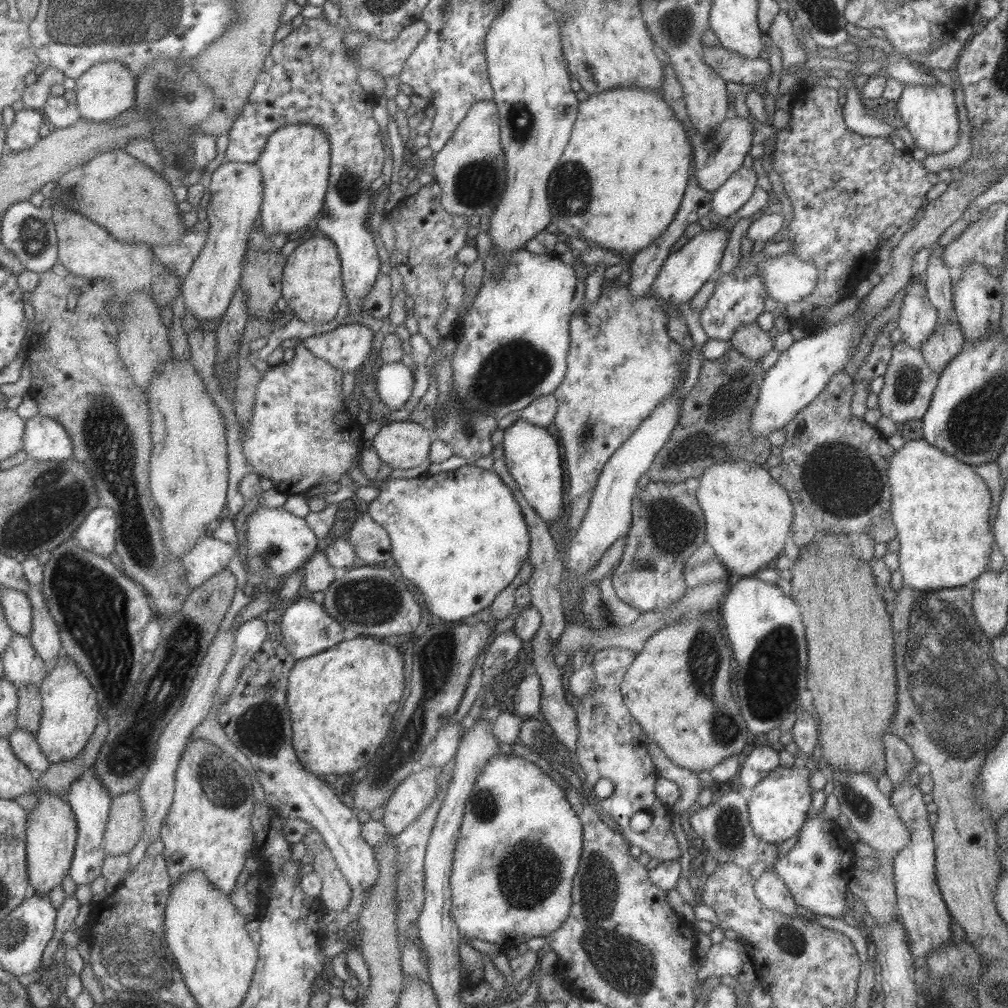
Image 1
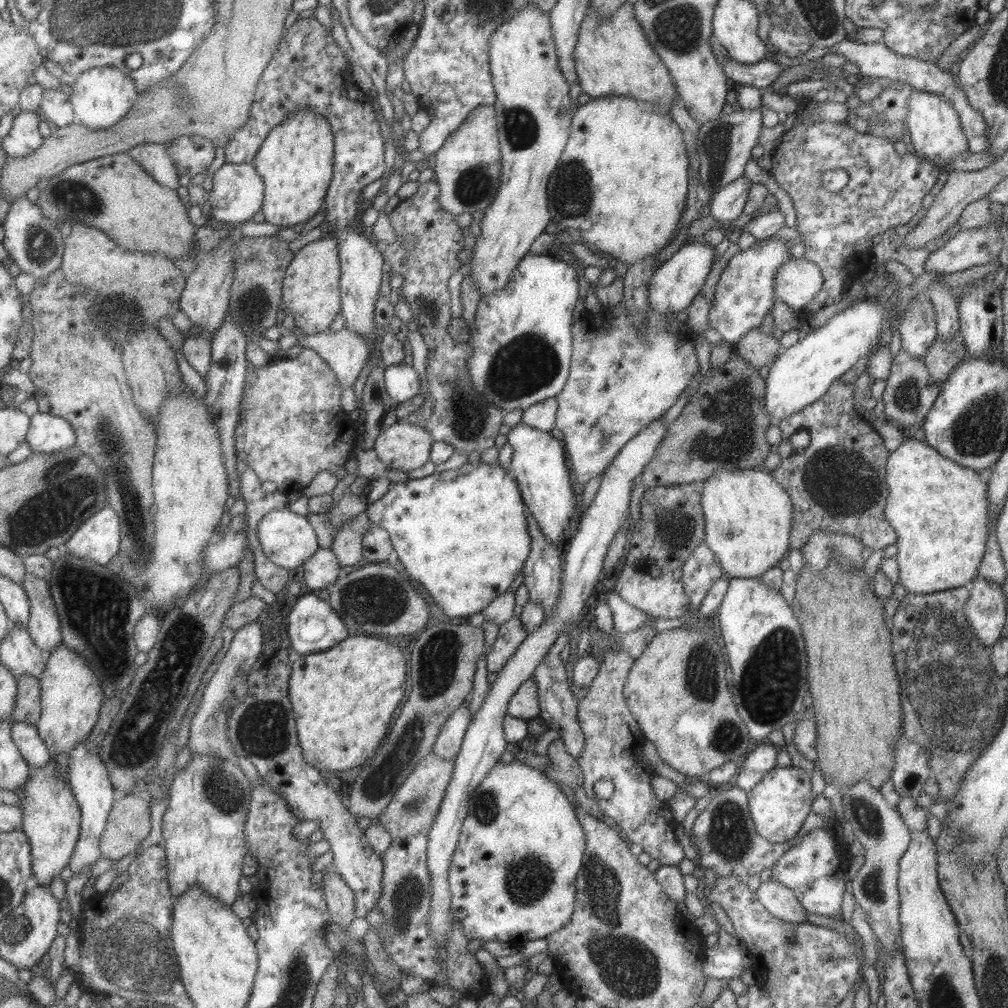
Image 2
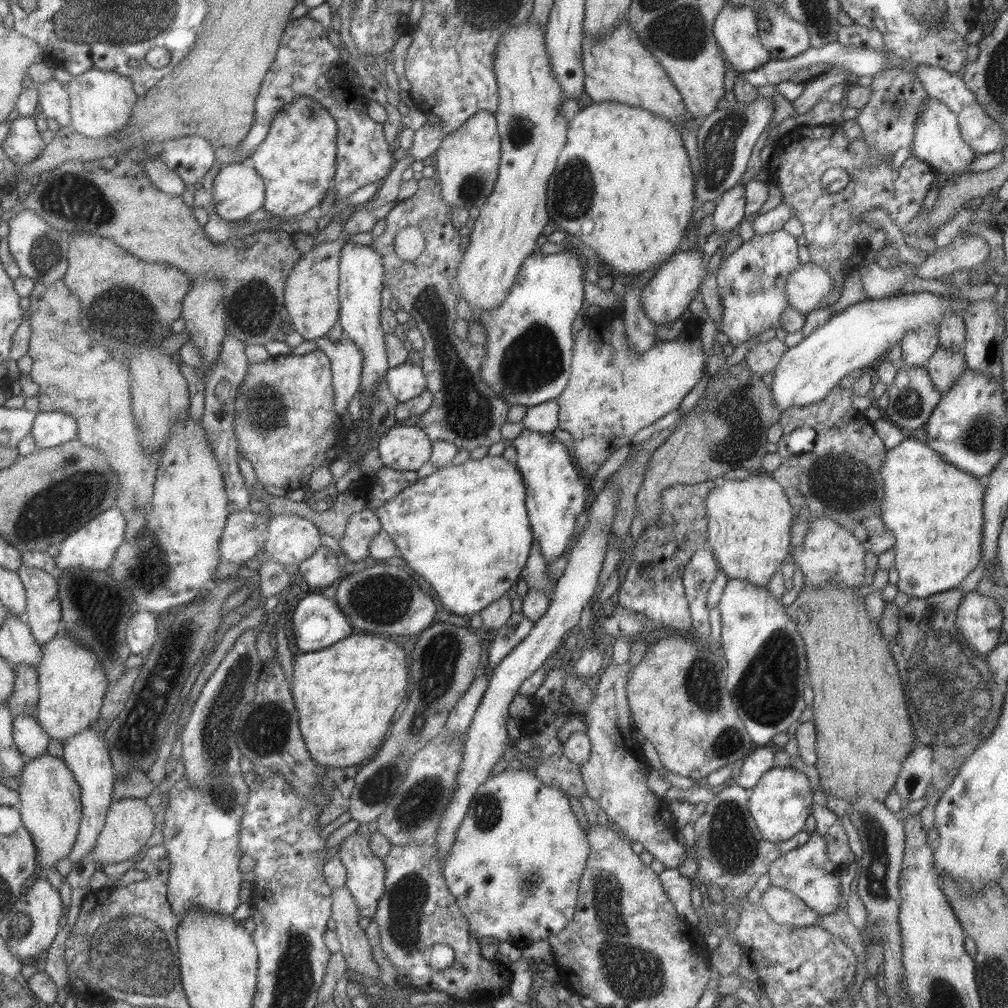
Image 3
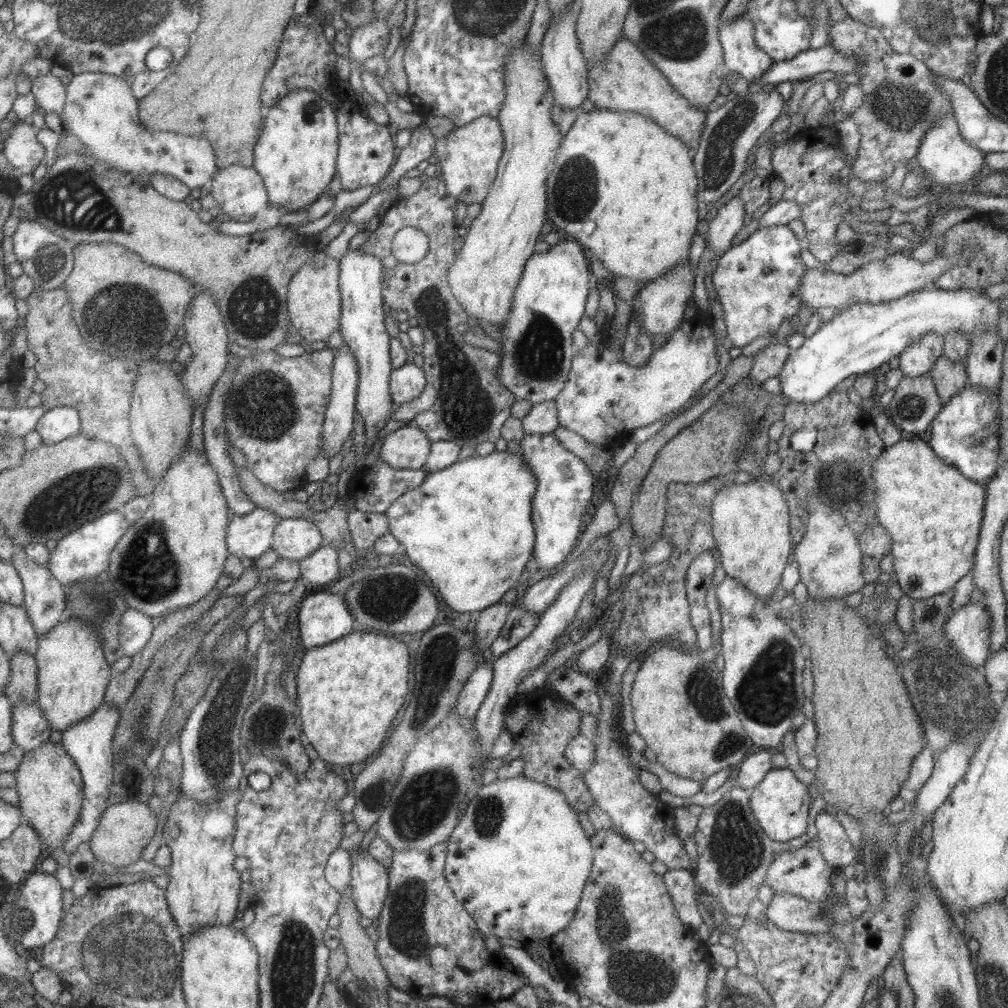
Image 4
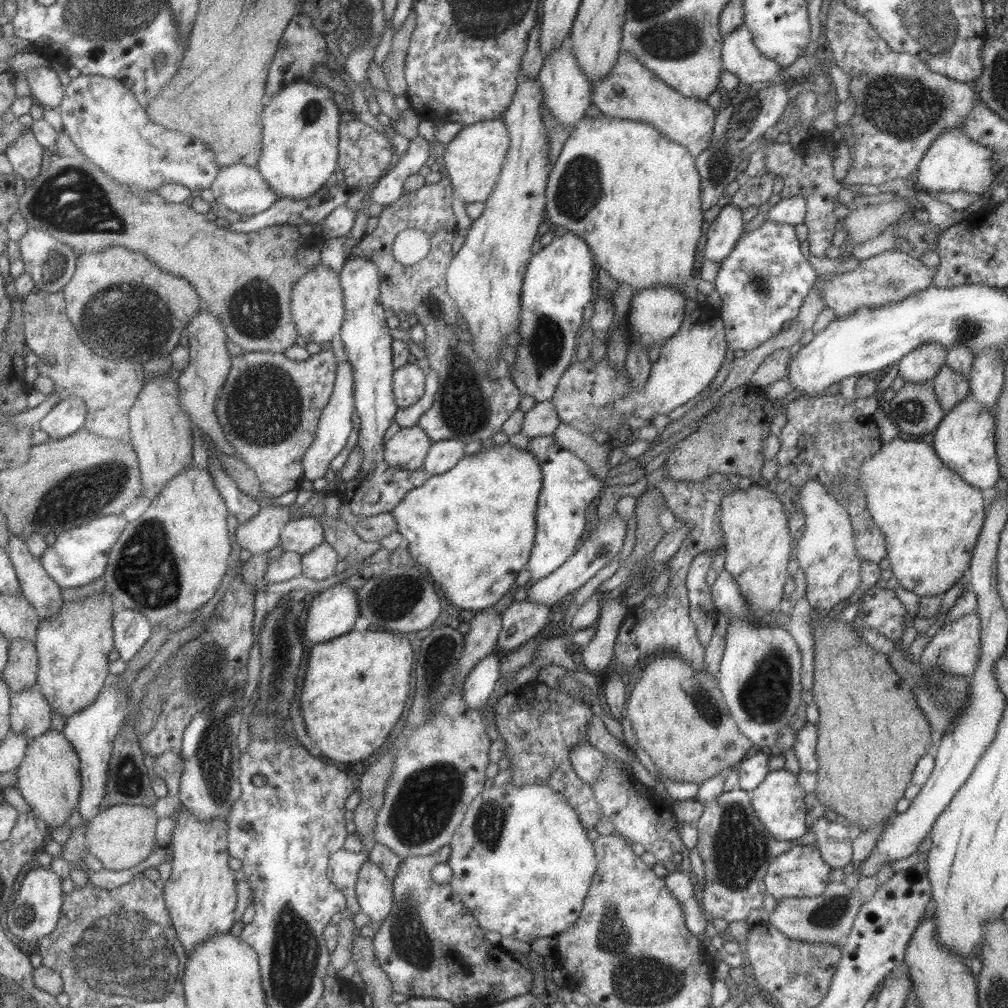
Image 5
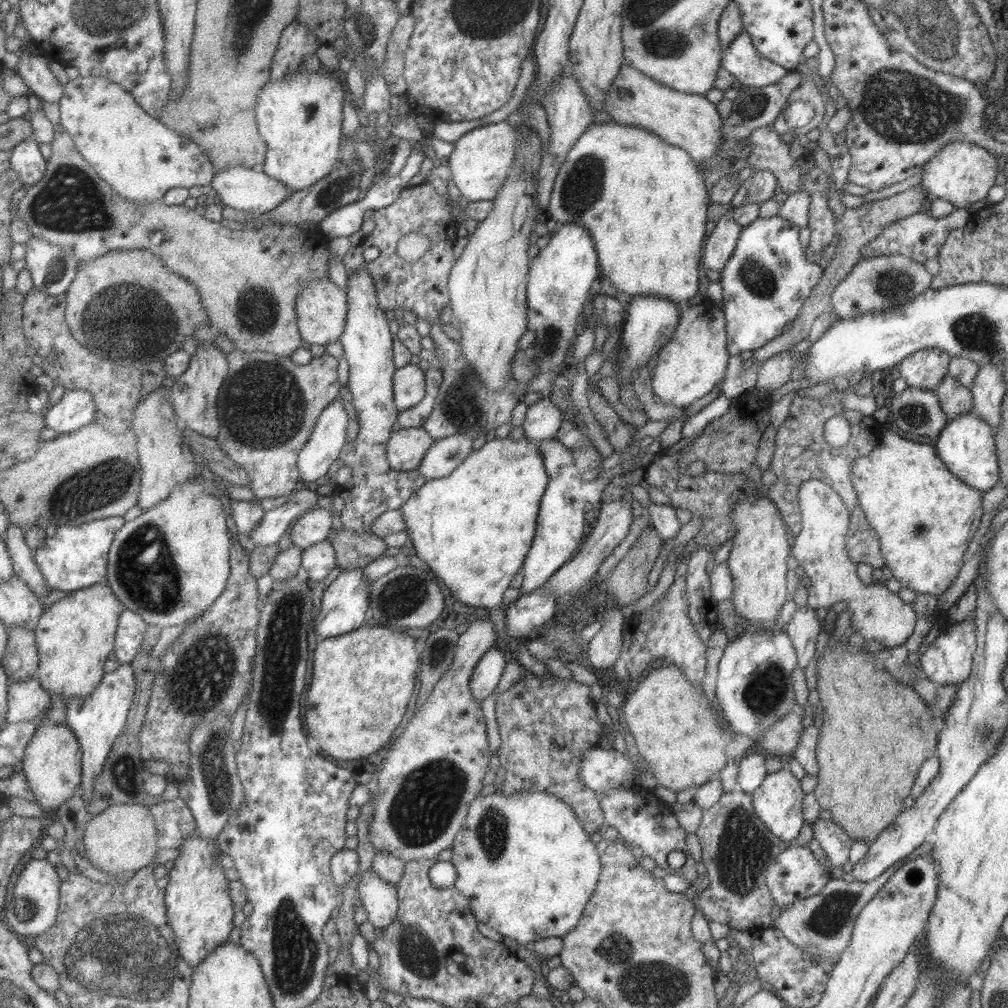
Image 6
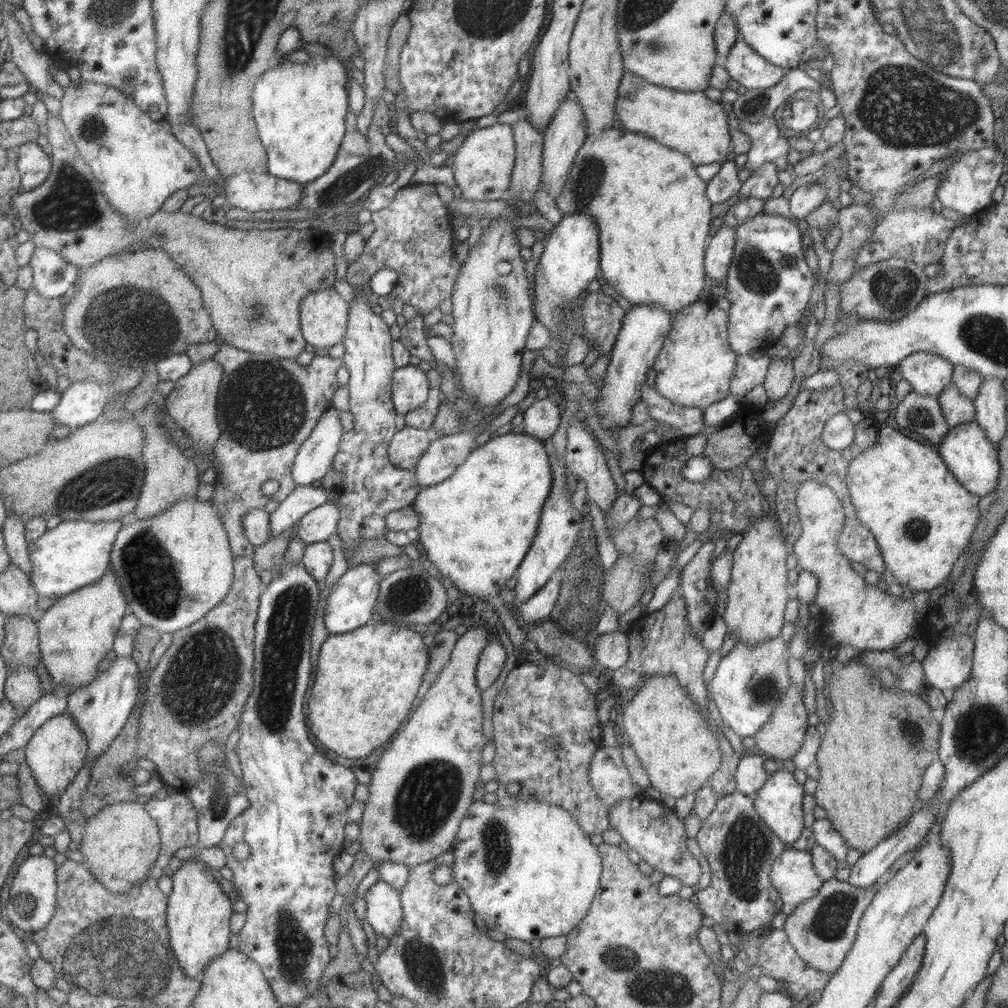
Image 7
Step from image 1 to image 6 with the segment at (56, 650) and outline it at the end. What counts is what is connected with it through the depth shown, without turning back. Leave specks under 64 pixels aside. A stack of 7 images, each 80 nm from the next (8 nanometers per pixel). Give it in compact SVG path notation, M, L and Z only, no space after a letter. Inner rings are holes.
M11 524L7 525L4 537L6 550L12 562L12 571L14 576L18 576L21 582L28 585L36 599L41 603L43 598L50 592L50 588L44 581L41 571L33 560L33 553L24 542L24 530Z

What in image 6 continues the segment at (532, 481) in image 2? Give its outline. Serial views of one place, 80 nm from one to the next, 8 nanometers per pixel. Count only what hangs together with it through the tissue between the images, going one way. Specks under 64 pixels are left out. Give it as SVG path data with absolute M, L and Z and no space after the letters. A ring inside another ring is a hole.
M555 439L537 442L540 457L543 459L543 467L547 474L547 486L540 496L539 508L536 516L536 529L531 547L525 555L525 560L519 571L523 573L523 581L520 588L524 594L535 591L543 586L544 582L558 568L565 564L573 551L582 543L585 518L583 514L591 502L591 498L599 498L602 490L610 483L616 474L623 475L628 466L616 465L610 470L603 470L597 478L591 482L583 482L580 472L575 468L574 456L571 450L562 446Z

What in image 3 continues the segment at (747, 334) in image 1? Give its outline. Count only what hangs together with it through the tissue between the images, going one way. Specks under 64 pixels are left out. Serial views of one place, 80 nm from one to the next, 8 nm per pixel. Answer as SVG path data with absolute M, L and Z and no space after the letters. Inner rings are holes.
M773 337L770 340L757 341L745 352L743 362L752 373L762 376L766 372L773 372L774 366L787 347Z

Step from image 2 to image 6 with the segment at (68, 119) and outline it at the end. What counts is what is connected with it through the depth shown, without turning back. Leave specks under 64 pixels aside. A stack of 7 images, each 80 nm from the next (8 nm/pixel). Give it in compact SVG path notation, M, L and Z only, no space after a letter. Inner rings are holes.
M27 51L15 52L18 56L16 72L28 90L40 102L59 102L64 86L55 79L49 70L47 58L31 55Z

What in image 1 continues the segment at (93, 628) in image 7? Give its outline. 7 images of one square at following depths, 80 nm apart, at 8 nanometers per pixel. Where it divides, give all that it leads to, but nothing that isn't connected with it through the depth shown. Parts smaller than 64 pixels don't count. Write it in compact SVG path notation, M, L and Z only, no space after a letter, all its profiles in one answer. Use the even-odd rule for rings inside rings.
M62 653L58 655L55 666L49 669L43 679L43 683L38 688L42 698L42 713L39 728L34 735L37 744L49 764L59 764L64 760L71 760L84 748L99 719L94 690L91 689L91 685L89 685L87 678L85 678L85 674L73 664L70 658Z

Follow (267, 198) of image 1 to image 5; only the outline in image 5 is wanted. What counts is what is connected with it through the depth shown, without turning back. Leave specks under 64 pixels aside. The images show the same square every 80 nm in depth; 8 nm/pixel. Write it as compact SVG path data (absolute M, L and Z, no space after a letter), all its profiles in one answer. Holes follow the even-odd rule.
M296 80L287 86L282 86L273 96L265 97L261 150L257 157L256 169L277 197L307 199L333 177L333 172L337 170L338 124L340 123L337 102L331 90L311 80Z

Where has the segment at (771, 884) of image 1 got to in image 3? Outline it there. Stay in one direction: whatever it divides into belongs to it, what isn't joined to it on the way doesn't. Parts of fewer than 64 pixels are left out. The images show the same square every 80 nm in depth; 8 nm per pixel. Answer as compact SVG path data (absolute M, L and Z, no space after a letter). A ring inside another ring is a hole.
M771 884L763 890L760 904L772 922L783 926L818 926L818 919L823 916L809 909L791 892Z

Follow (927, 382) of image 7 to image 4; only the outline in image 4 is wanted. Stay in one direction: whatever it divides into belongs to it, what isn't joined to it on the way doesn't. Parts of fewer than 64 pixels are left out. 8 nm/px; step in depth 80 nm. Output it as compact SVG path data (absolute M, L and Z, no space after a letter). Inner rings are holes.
M927 331L919 340L908 342L898 354L899 370L903 375L913 377L927 374L932 362L942 354L942 337Z

